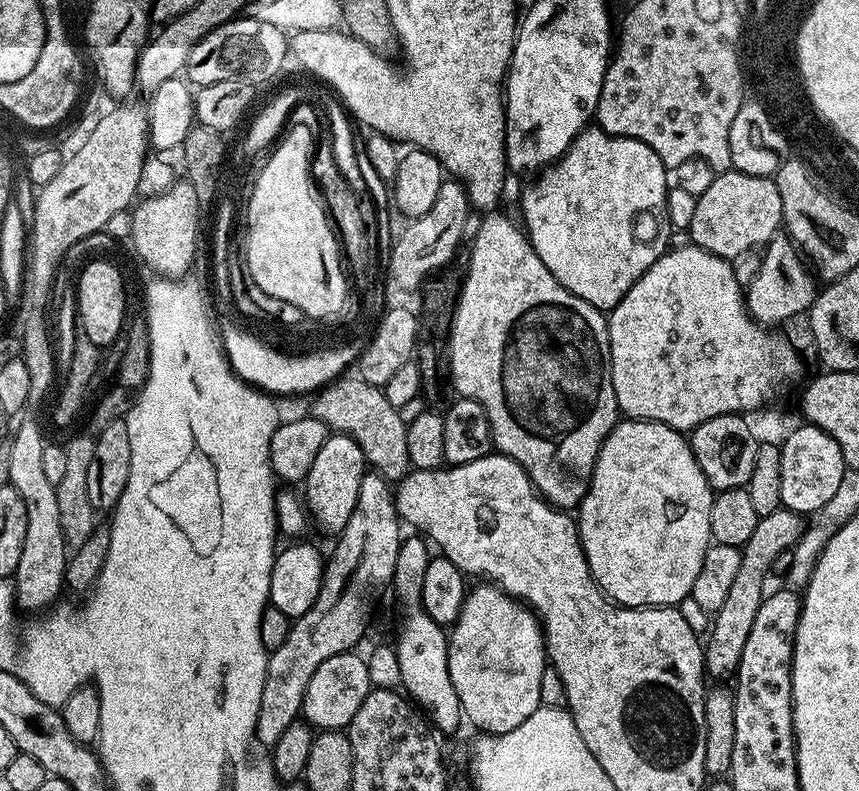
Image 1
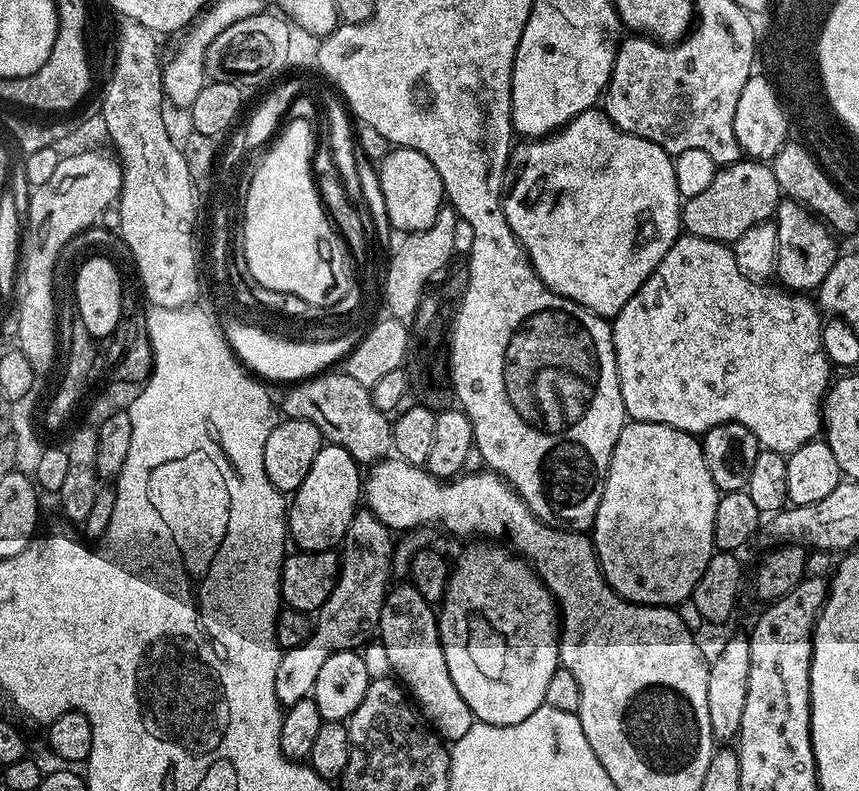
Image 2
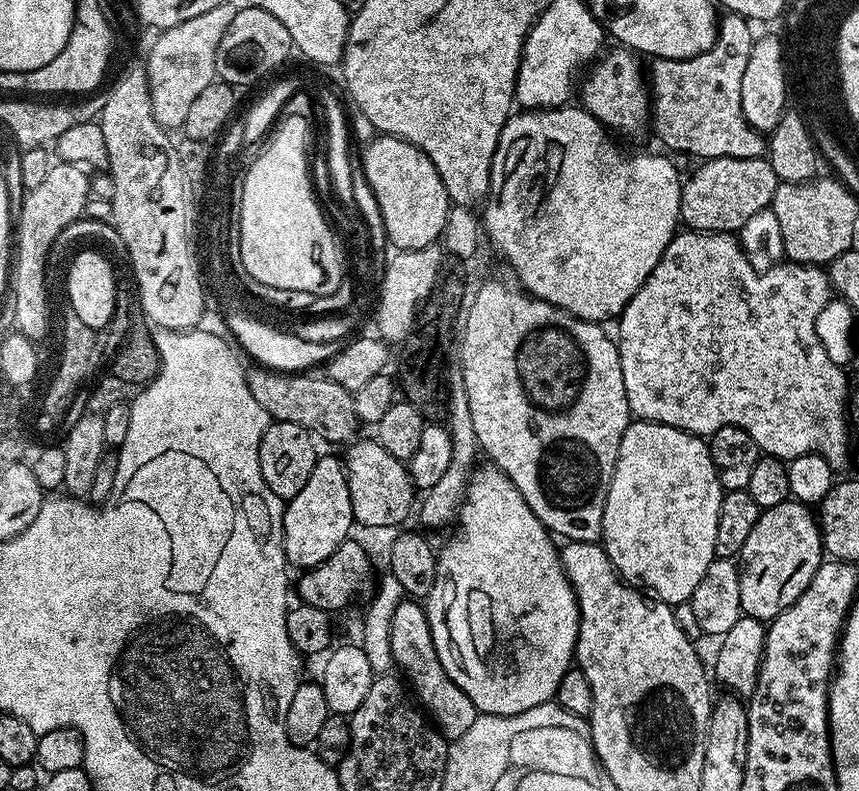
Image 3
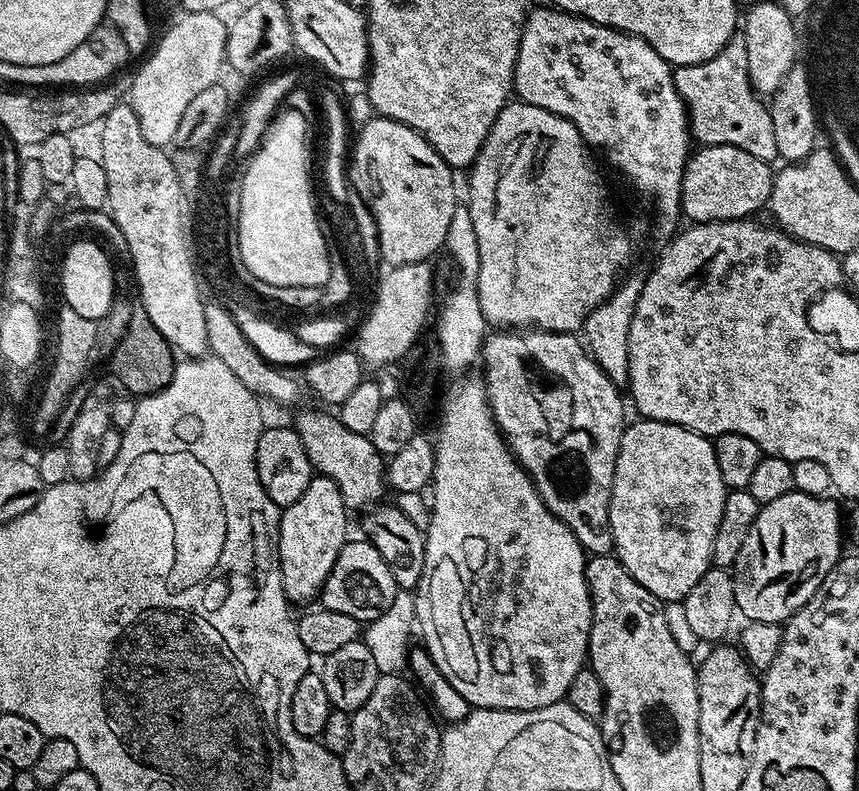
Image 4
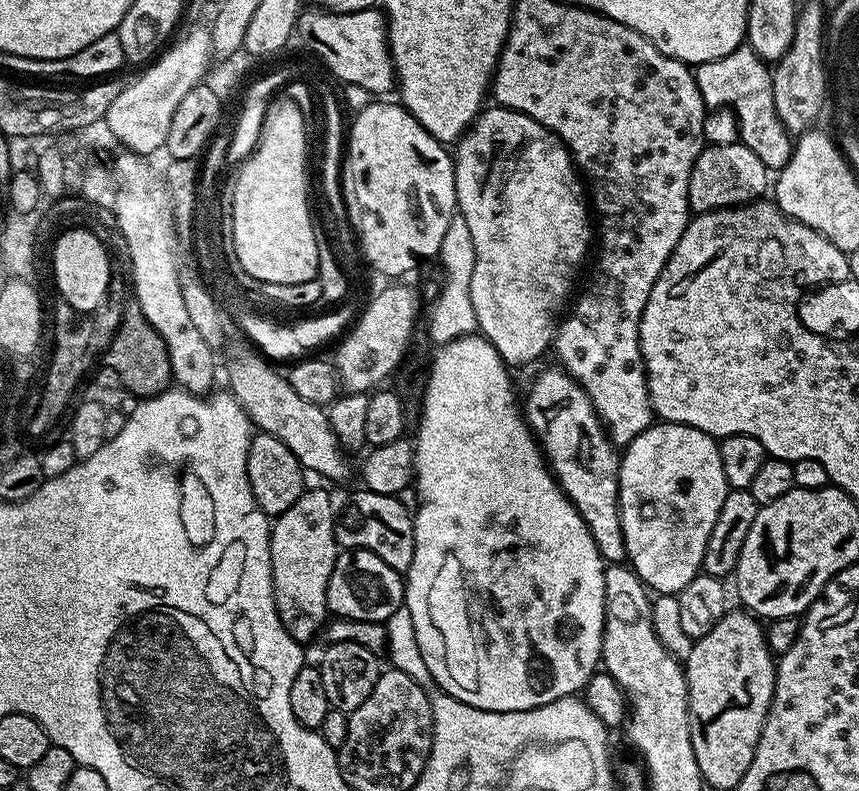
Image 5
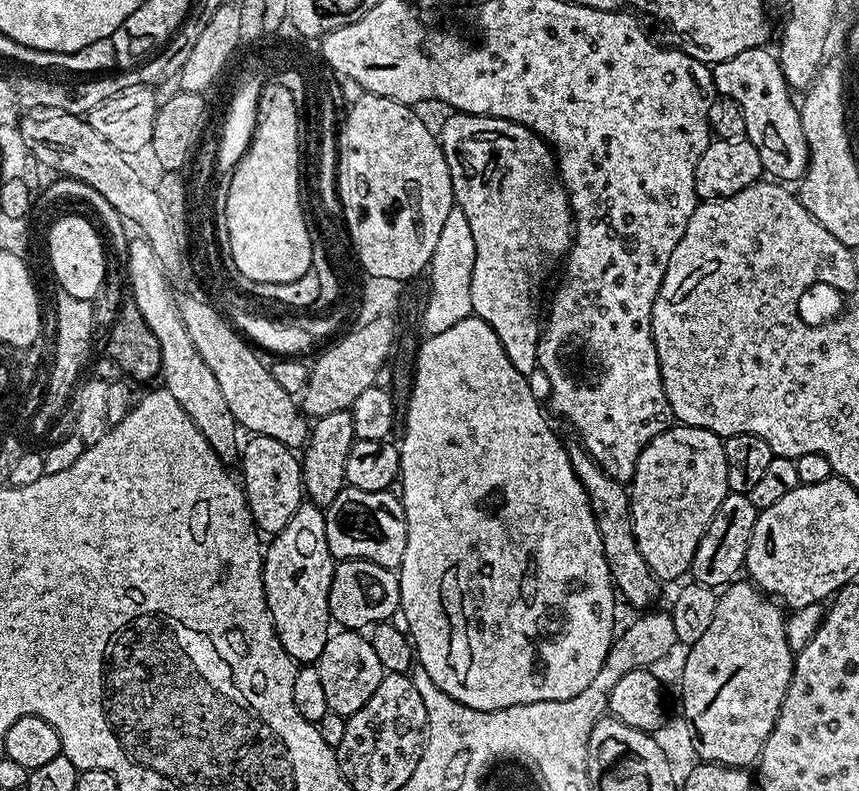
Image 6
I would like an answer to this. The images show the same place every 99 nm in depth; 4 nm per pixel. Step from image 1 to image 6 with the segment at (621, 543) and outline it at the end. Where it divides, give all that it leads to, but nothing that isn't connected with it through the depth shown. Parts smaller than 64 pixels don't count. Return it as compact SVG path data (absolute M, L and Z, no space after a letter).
M688 424L670 426L645 446L630 481L632 529L638 550L642 550L657 581L676 580L691 569L694 550L698 550L698 542L702 542L702 534L706 534L714 510L722 506L728 494L724 440L710 430L691 428Z

